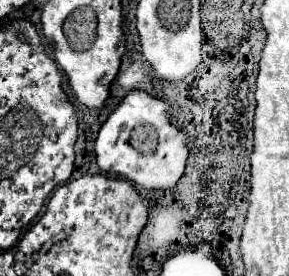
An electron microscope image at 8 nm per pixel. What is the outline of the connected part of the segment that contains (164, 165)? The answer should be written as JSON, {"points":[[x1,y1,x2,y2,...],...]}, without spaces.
{"points":[[131,90,117,104,117,108,109,114,99,130,99,136,95,140,97,166,147,190,173,188,185,172,189,148,185,140,185,130,173,126,169,116,169,104,165,112,163,100,143,90]]}

